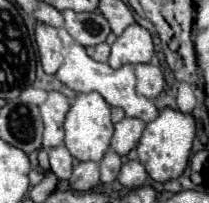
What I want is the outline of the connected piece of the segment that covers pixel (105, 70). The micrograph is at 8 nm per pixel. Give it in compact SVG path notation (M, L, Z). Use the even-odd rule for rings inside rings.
M71 44L63 50L63 58L65 62L61 64L61 68L57 70L57 78L69 86L71 90L75 90L77 94L87 94L87 92L99 92L105 102L109 106L117 106L121 110L125 110L125 116L127 118L139 118L143 122L149 122L149 120L155 120L159 116L159 110L157 106L145 98L145 96L139 96L137 90L135 90L135 74L133 74L133 66L127 64L119 70L111 70L109 64L101 64L101 62L95 62L91 60L87 54L85 54L85 48L81 44Z

